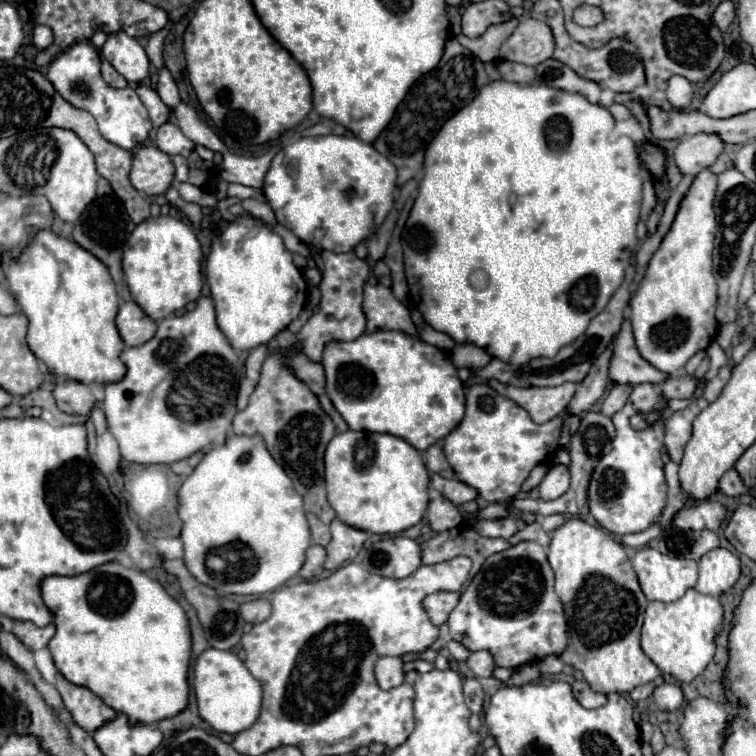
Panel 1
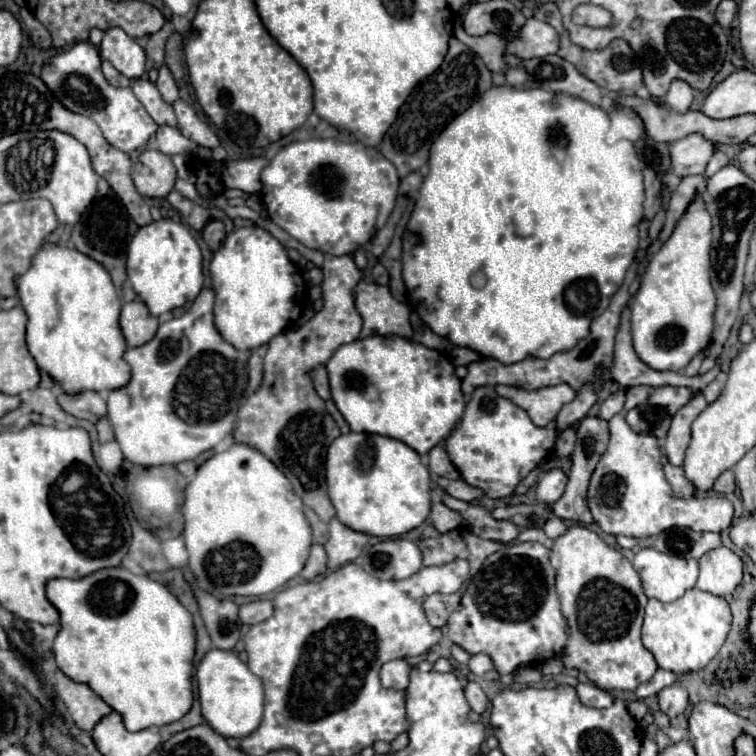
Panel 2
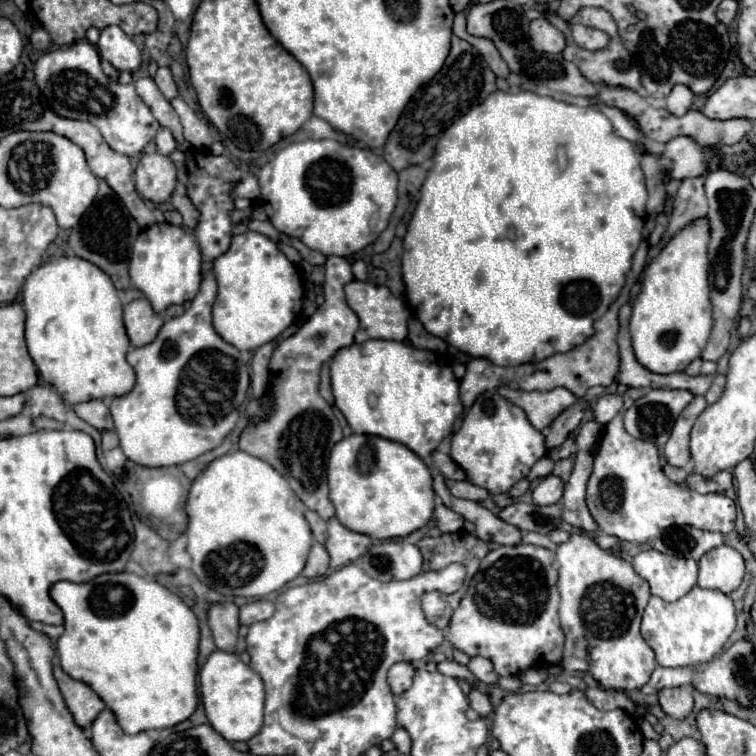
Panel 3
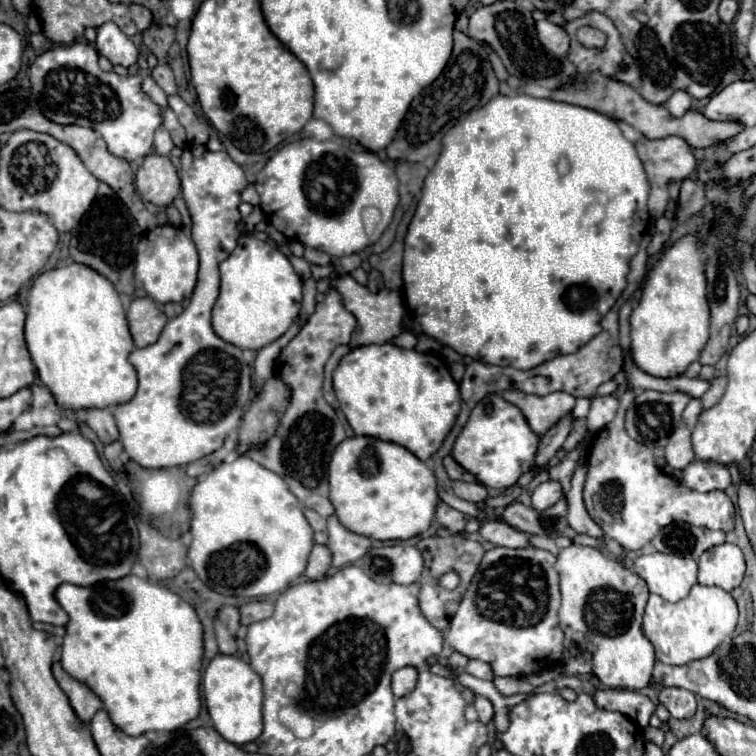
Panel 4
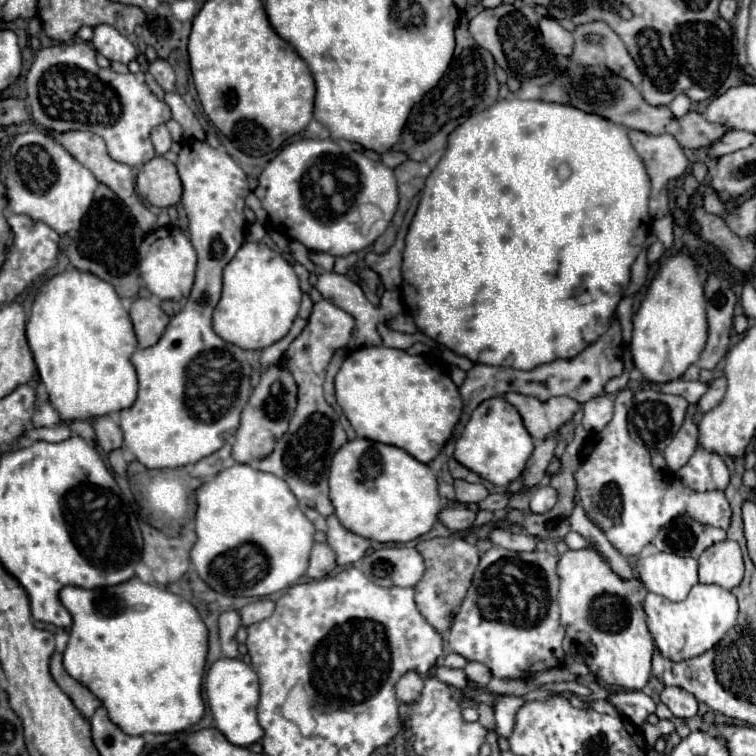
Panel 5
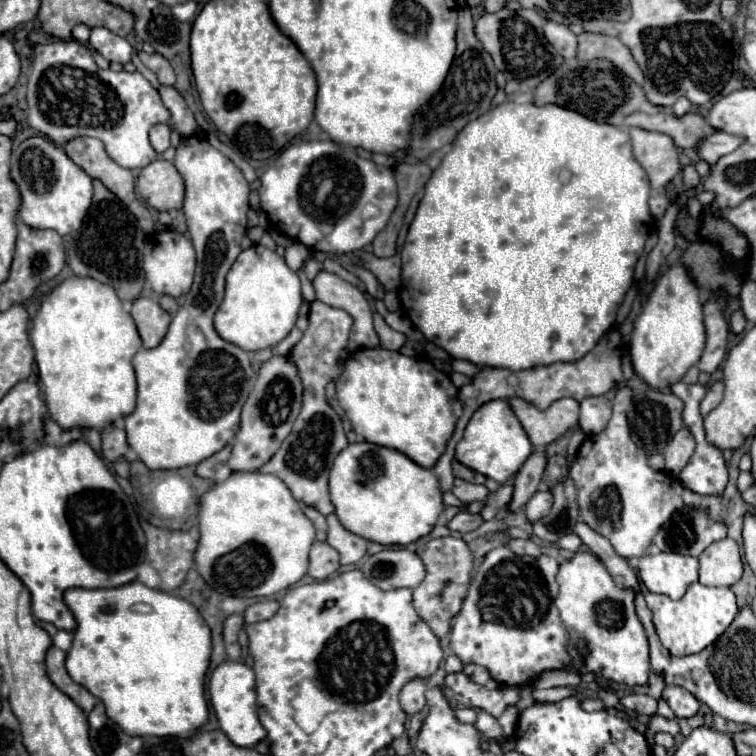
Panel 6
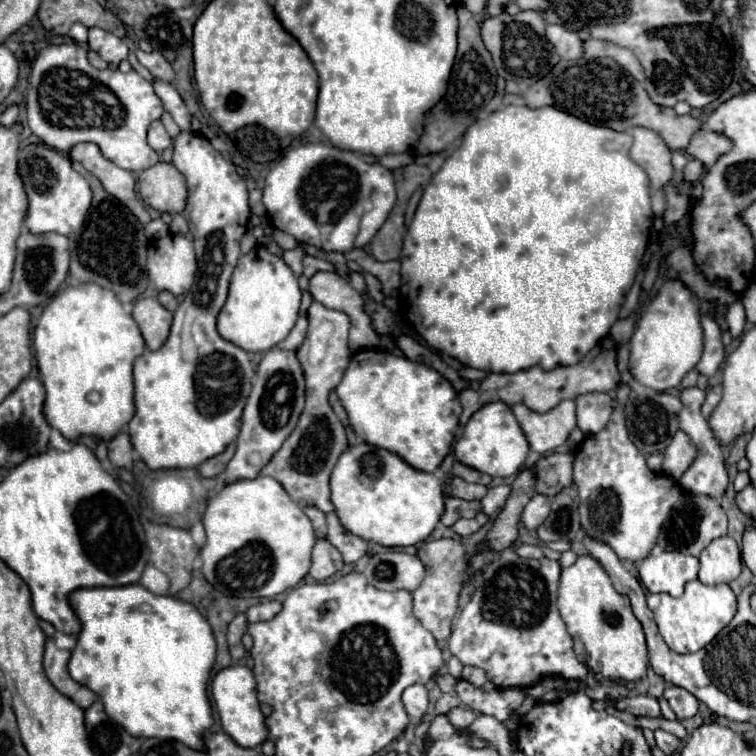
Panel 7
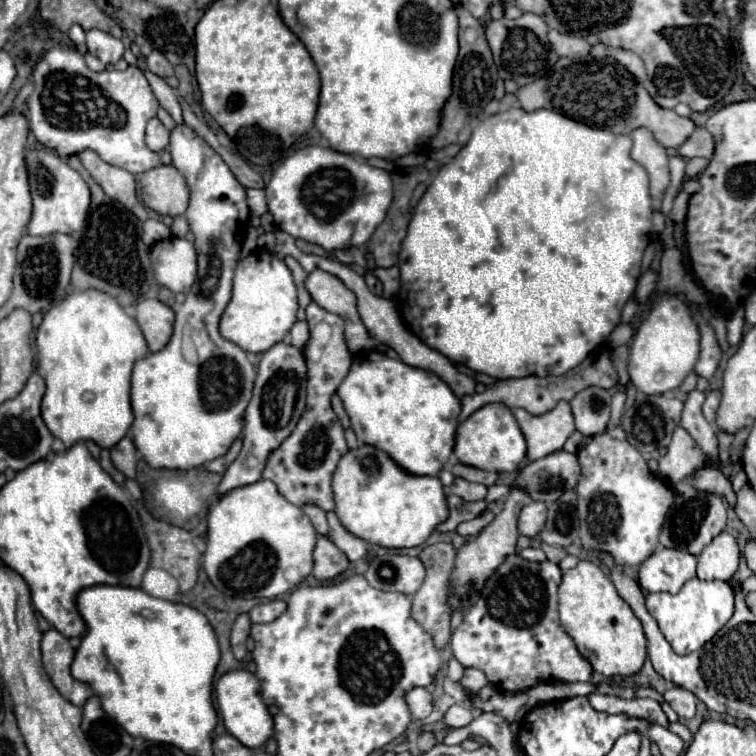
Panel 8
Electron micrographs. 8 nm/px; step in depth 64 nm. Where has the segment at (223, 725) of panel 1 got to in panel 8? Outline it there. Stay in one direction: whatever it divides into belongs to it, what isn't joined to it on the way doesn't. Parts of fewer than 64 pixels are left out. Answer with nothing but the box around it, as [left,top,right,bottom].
[216,670,274,748]

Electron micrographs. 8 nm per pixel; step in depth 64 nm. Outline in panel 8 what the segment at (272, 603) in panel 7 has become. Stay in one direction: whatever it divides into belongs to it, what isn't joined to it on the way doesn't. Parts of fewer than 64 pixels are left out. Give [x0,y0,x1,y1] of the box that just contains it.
[250,600,288,624]

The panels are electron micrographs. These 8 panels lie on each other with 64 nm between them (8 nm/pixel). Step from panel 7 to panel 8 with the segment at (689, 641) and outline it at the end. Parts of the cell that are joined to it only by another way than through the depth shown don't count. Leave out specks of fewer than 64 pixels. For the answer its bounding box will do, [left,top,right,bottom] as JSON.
[646,580,734,654]

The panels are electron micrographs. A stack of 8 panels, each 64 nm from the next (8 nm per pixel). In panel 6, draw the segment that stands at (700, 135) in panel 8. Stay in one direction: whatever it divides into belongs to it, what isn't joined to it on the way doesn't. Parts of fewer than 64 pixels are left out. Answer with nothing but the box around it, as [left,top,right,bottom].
[696,132,742,166]

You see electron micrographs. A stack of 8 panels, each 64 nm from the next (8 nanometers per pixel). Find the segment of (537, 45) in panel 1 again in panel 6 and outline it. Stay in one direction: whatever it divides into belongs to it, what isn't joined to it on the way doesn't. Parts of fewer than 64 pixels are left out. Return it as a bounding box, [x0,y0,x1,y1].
[544,22,578,60]

